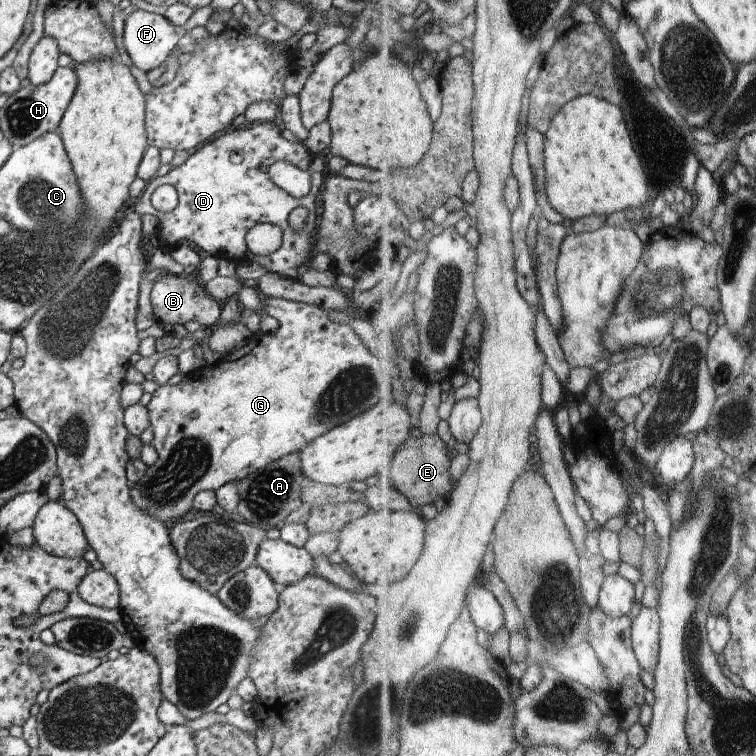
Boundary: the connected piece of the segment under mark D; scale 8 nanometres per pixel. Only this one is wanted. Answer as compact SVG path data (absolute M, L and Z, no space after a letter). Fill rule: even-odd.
M278 120L244 124L220 134L213 142L203 144L182 166L174 168L166 176L155 177L139 196L140 200L134 209L138 215L150 214L160 221L157 229L162 242L160 248L165 251L186 243L203 255L245 263L249 262L248 254L242 252L246 252L248 231L258 223L275 224L282 230L282 252L278 252L278 256L270 256L269 272L292 279L299 278L302 266L309 264L315 255L315 240L319 231L316 198L322 188L322 173L310 173L312 190L302 198L290 196L270 180L268 171L274 162L287 162L307 171L313 158L305 145L288 142L281 131ZM163 185L174 186L179 197L176 209L168 213L157 212L151 206L154 190ZM297 206L308 208L309 215L305 228L295 232L288 223L288 214Z

